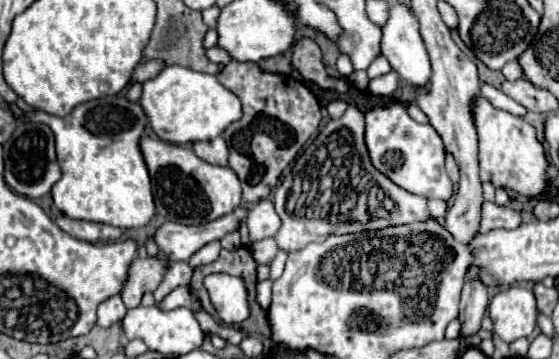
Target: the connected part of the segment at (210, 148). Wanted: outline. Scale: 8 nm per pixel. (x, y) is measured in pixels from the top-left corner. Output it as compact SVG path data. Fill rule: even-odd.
M217 136L215 140L209 140L209 142L195 142L193 144L193 152L209 162L209 164L217 164L217 166L227 166L227 156L229 156L229 150L227 150L227 144L223 140L223 136Z

